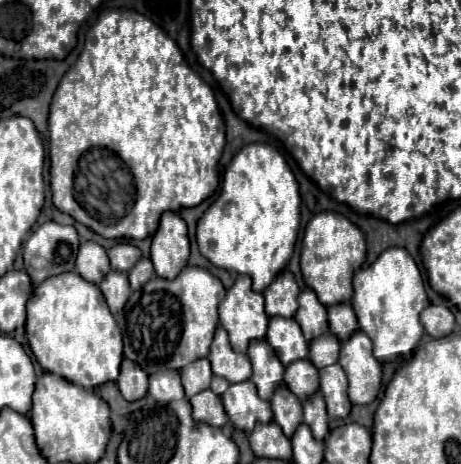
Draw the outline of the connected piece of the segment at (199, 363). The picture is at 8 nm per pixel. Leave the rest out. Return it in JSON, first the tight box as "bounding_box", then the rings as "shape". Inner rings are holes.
{"bounding_box":[181,359,213,397],"shape":[[[197,359],[193,363],[189,363],[187,367],[181,369],[181,379],[183,379],[183,389],[185,389],[185,397],[193,397],[199,391],[209,389],[213,371],[209,365],[209,359]]]}

